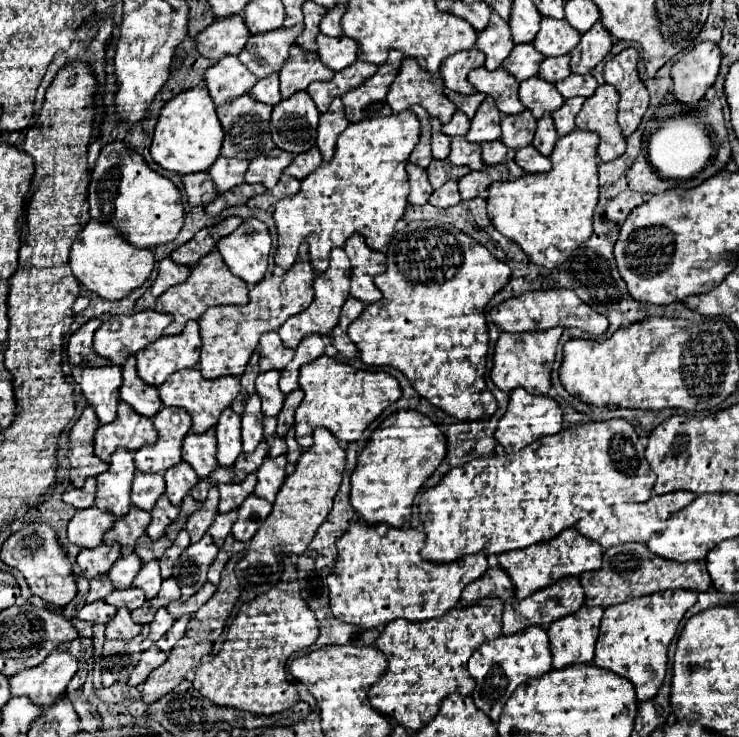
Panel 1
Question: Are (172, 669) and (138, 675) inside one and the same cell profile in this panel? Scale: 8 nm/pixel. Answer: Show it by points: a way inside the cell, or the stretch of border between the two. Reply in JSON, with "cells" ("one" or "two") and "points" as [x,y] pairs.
{"cells":"two","points":[[140,687],[140,685],[148,678],[148,675],[151,674],[153,670],[156,670],[156,667],[161,667],[162,663],[166,662],[167,652]]}

